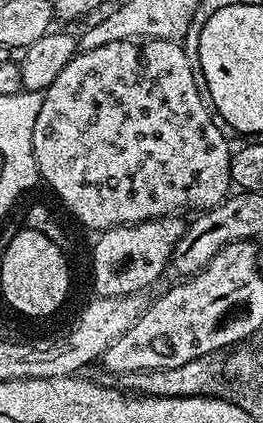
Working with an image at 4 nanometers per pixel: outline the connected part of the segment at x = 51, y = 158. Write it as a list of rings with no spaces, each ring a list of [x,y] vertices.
[[[147,39],[145,41],[116,41],[112,45],[100,45],[100,49],[83,50],[75,54],[73,61],[64,65],[60,77],[47,87],[40,105],[40,113],[34,122],[32,133],[34,156],[39,176],[56,194],[62,203],[83,223],[91,227],[94,233],[101,233],[110,227],[127,227],[133,223],[143,223],[149,219],[165,219],[177,216],[178,211],[201,213],[218,206],[232,191],[230,178],[231,144],[223,137],[213,124],[211,108],[200,90],[199,80],[189,67],[183,44],[169,39]]]

